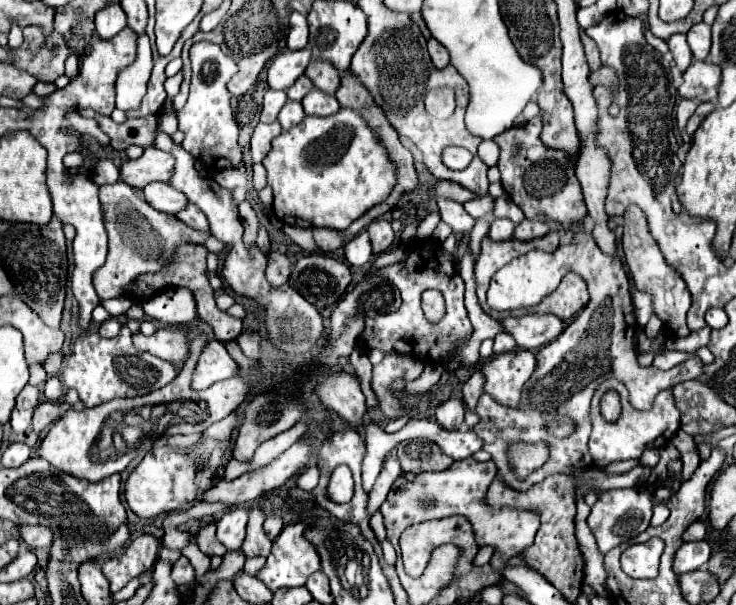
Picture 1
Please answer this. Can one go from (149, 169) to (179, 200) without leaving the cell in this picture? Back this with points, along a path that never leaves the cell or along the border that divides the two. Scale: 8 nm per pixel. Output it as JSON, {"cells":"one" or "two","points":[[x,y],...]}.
{"cells":"two","points":[[141,193],[142,189],[145,188],[145,186],[147,186],[147,184],[150,184],[151,182],[159,181],[170,183]]}

